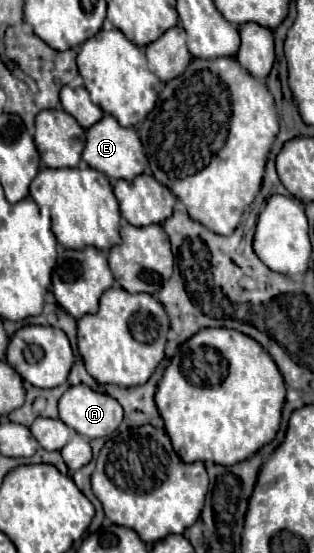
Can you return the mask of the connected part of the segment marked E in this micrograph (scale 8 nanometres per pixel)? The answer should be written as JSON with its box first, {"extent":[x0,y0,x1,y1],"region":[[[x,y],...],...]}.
{"extent":[82,114,146,180],"region":[[[106,114],[98,124],[94,124],[94,128],[86,132],[86,148],[82,152],[82,160],[112,180],[132,180],[146,168],[146,154],[136,130],[122,128],[110,114]]]}

